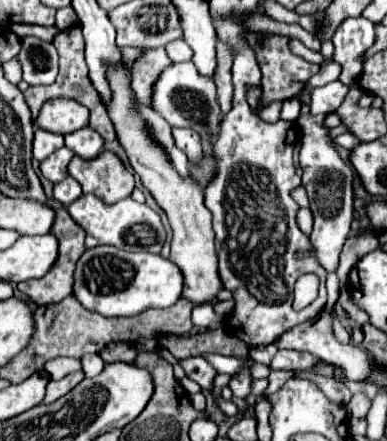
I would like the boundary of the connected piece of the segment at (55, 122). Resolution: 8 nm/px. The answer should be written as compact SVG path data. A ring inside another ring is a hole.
M51 99L39 113L37 127L51 133L73 133L89 123L89 109L73 99Z

